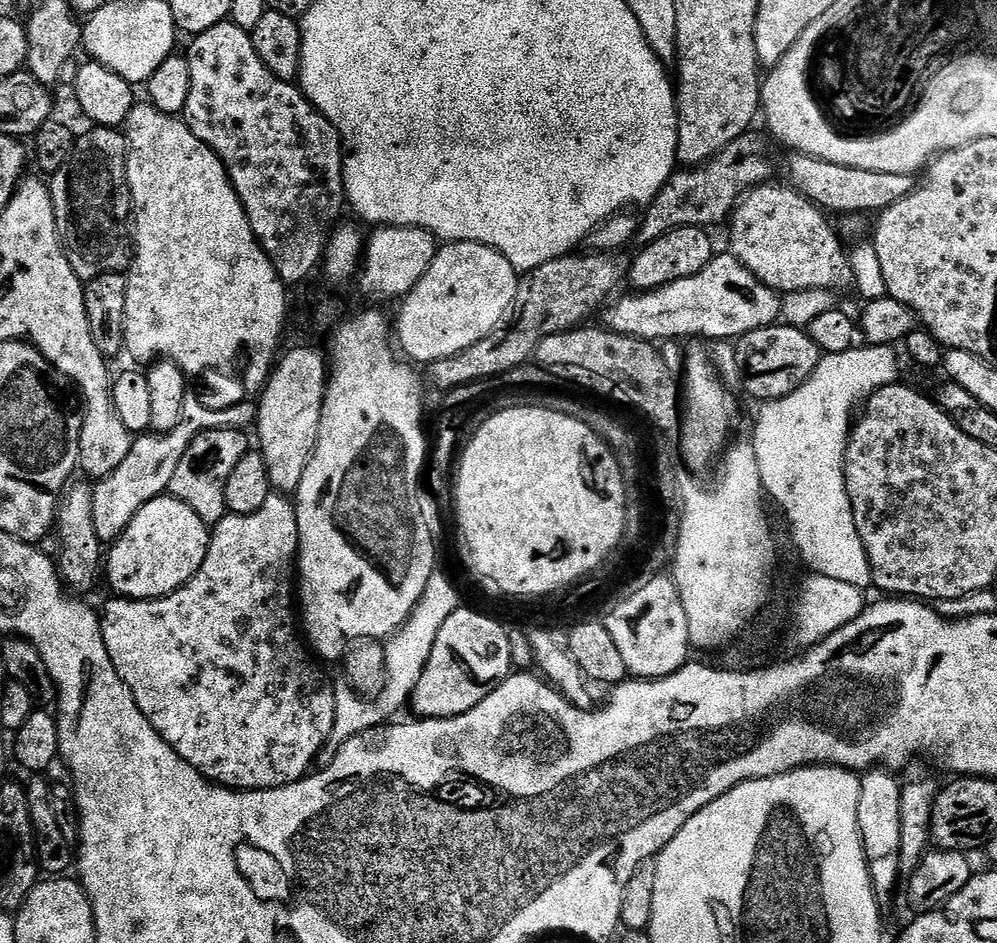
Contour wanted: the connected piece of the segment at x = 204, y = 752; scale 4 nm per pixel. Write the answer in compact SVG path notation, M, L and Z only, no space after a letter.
M273 494L266 498L266 502L262 502L262 506L254 514L245 516L225 514L215 524L210 532L206 558L194 574L194 578L187 580L183 588L168 596L161 596L158 600L112 598L112 601L105 606L104 612L102 608L100 625L106 650L110 654L110 662L114 662L114 670L118 670L130 694L134 694L134 702L138 702L138 710L146 714L150 726L154 726L154 730L162 734L165 742L183 760L190 762L194 770L198 770L214 784L237 790L255 790L281 788L293 784L296 780L302 780L309 775L310 769L315 765L317 754L323 750L324 744L330 738L330 730L334 730L336 688L328 681L327 674L319 668L321 665L314 659L309 645L302 639L302 632L298 627L298 612L294 607L294 573L298 568L299 550L300 535L295 503L287 495Z

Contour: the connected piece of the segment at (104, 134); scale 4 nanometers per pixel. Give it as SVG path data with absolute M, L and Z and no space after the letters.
M99 126L89 129L77 139L66 166L50 180L60 244L81 282L107 272L124 272L134 255L134 240L130 235L128 144L123 131Z

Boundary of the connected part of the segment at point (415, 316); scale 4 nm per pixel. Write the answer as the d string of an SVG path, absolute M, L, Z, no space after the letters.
M474 242L441 243L430 270L403 297L396 320L394 316L395 343L409 361L421 366L465 352L502 322L519 285L516 268L498 250Z

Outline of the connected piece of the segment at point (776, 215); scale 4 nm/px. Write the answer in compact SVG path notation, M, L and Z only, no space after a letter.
M775 182L761 184L753 188L747 196L743 197L732 209L728 240L732 243L731 255L737 258L753 272L766 286L770 286L777 294L793 292L794 290L841 290L851 289L853 261L848 260L844 253L845 241L832 229L827 215L817 208L811 200L800 195L795 188L783 186L779 188Z

